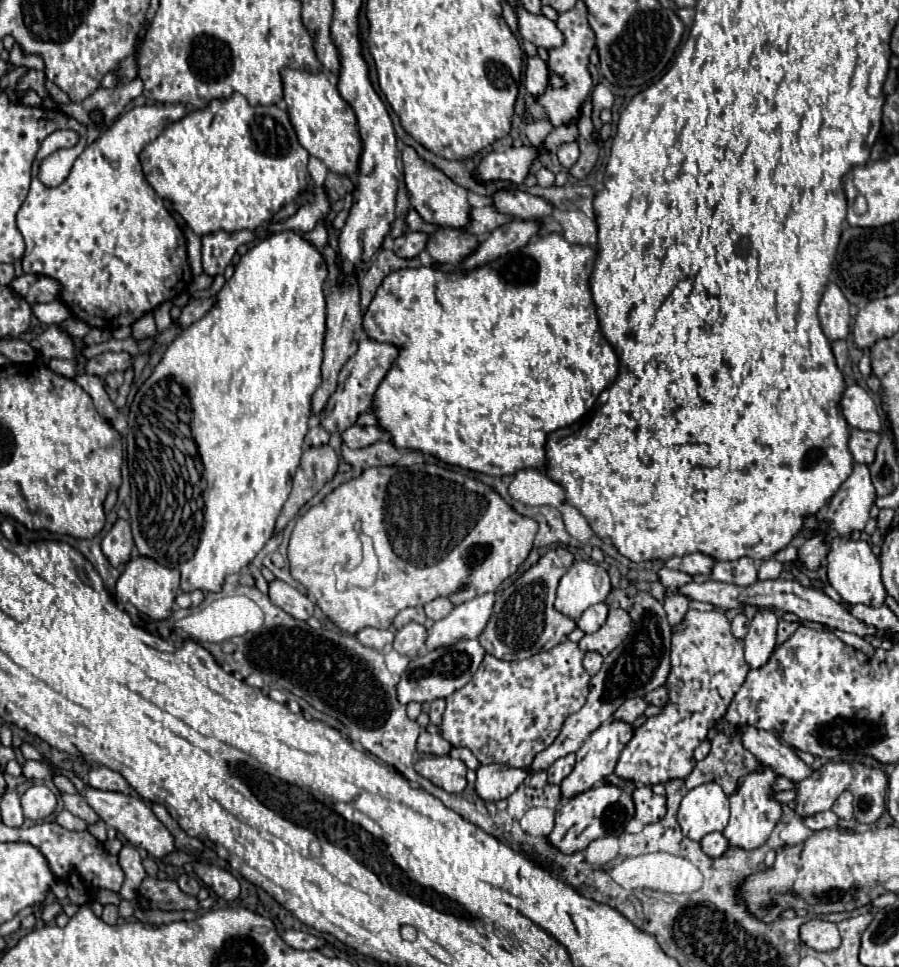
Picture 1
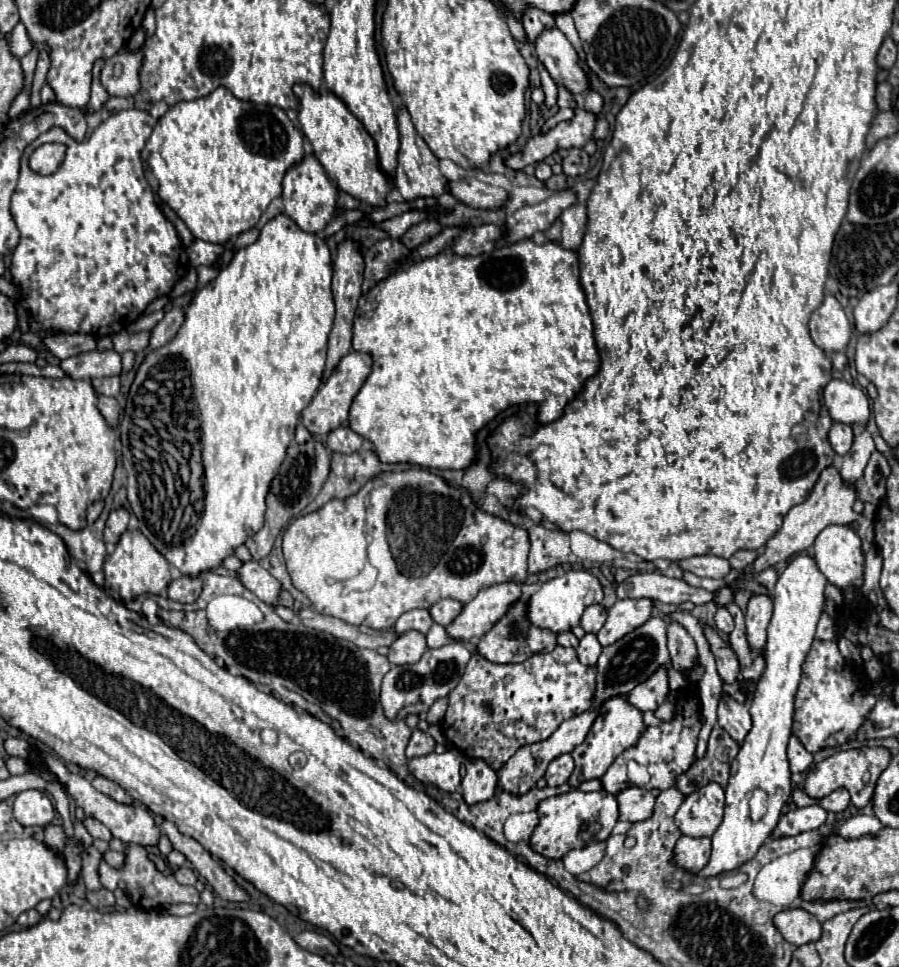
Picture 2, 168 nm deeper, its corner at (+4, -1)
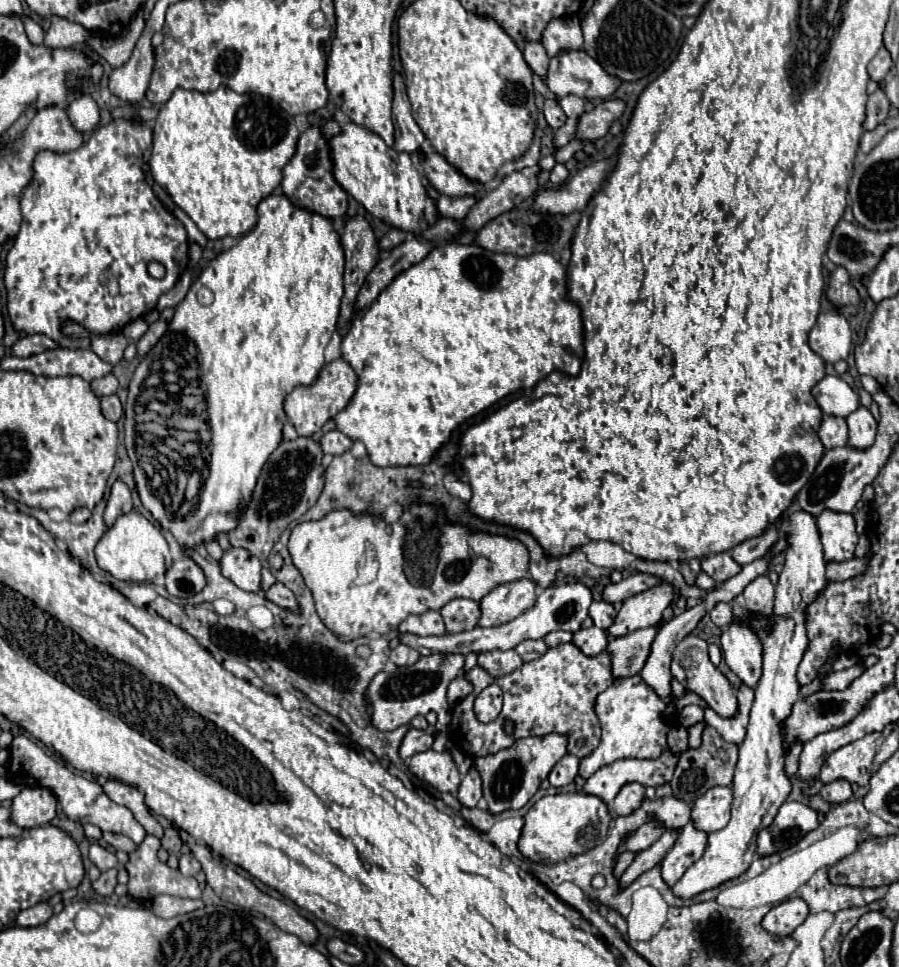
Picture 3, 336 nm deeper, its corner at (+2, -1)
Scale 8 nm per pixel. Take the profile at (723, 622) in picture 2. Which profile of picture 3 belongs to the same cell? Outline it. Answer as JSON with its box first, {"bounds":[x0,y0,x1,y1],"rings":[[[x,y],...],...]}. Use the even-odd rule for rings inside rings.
{"bounds":[710,603,734,627],"rings":[[[718,603],[712,611],[710,611],[710,619],[712,619],[712,623],[714,625],[718,625],[718,627],[728,627],[730,623],[732,623],[732,619],[734,619],[734,615],[732,615],[732,609],[728,607],[728,603]]]}

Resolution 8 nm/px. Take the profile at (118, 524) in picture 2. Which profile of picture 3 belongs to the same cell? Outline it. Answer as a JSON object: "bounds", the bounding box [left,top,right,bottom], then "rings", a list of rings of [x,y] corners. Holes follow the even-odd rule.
{"bounds":[104,479,132,527],"rings":[[[118,479],[110,489],[110,499],[108,499],[108,505],[104,511],[104,521],[110,527],[118,515],[124,515],[130,511],[132,511],[132,493],[130,493],[128,485]]]}

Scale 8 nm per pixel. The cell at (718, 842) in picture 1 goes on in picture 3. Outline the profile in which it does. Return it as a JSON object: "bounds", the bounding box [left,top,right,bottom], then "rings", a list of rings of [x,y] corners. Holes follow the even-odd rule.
{"bounds":[660,821,708,887],"rings":[[[692,821],[686,823],[686,827],[682,827],[682,833],[676,839],[674,847],[660,863],[662,879],[668,887],[672,887],[686,873],[686,869],[702,857],[706,849],[706,837],[708,835],[704,831],[696,831],[696,827],[692,827]]]}

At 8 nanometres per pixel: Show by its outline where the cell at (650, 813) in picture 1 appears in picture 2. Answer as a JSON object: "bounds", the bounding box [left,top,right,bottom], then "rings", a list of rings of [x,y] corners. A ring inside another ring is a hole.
{"bounds":[618,787,654,821],"rings":[[[628,787],[618,793],[620,821],[646,821],[654,813],[654,795],[644,787]]]}

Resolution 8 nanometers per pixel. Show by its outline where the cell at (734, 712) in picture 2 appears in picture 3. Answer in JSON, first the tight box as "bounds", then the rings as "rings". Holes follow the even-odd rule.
{"bounds":[672,635,738,717],"rings":[[[688,635],[676,645],[676,649],[672,653],[672,675],[682,685],[686,685],[690,691],[700,695],[710,705],[710,709],[714,709],[718,715],[722,715],[722,717],[736,715],[738,701],[736,701],[736,695],[734,695],[734,689],[728,683],[728,679],[718,671],[718,667],[712,665],[712,661],[708,659],[708,651],[706,651],[706,641],[704,639],[696,637],[696,635]]]}

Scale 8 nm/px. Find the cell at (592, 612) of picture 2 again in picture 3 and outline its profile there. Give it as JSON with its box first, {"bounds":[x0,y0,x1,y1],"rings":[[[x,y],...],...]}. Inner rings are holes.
{"bounds":[590,601,616,631],"rings":[[[594,601],[592,607],[590,607],[590,617],[592,617],[592,621],[594,621],[596,627],[600,627],[600,629],[606,631],[614,623],[614,619],[616,619],[616,609],[614,609],[612,603]]]}

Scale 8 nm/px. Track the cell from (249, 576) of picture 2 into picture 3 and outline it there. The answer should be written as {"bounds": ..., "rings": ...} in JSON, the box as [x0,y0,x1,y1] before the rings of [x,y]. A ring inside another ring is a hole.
{"bounds":[220,547,262,591],"rings":[[[230,547],[220,559],[222,575],[244,591],[260,591],[260,569],[262,563],[258,561],[258,557],[244,549]]]}

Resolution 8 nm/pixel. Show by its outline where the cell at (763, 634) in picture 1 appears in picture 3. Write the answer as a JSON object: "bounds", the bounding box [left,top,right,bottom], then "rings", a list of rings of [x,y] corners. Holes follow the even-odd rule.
{"bounds":[744,575,774,615],"rings":[[[760,575],[754,581],[748,583],[744,589],[744,599],[746,599],[746,609],[762,615],[772,615],[774,607],[774,585],[770,583],[768,575]]]}

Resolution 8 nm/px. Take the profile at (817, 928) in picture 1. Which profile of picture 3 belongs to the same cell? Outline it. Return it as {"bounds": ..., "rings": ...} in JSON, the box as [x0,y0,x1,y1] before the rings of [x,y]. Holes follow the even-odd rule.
{"bounds":[760,897,808,937],"rings":[[[792,897],[792,899],[786,899],[784,903],[772,907],[764,915],[760,925],[770,933],[788,937],[798,925],[804,923],[806,917],[808,917],[808,905],[800,897]]]}

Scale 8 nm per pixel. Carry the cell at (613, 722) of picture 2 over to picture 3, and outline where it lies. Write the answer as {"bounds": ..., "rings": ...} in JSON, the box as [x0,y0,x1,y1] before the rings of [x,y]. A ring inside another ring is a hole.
{"bounds":[580,675,670,779],"rings":[[[634,675],[632,679],[616,679],[606,691],[602,691],[594,701],[594,711],[600,719],[602,727],[602,739],[594,753],[580,759],[580,775],[588,779],[594,775],[600,767],[614,763],[616,759],[656,759],[656,755],[662,755],[666,751],[666,735],[670,731],[670,725],[664,717],[666,701],[648,687],[640,675]]]}

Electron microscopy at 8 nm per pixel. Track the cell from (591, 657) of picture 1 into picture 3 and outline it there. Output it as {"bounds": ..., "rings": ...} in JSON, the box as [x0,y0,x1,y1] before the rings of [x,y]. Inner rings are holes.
{"bounds":[572,627,608,657],"rings":[[[588,627],[588,629],[576,631],[572,643],[576,647],[580,647],[580,651],[584,655],[594,657],[594,655],[602,653],[608,647],[608,637],[606,637],[606,631],[598,629],[598,627]]]}

